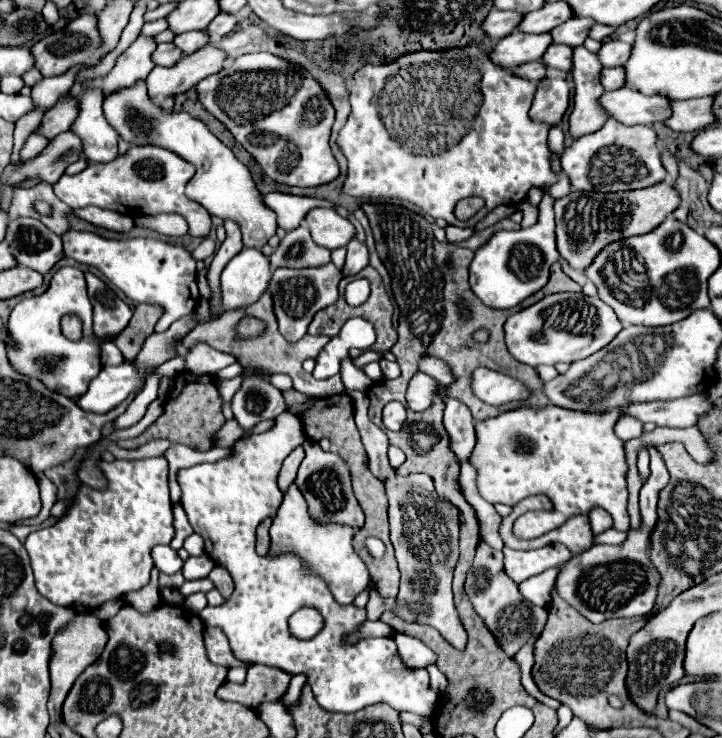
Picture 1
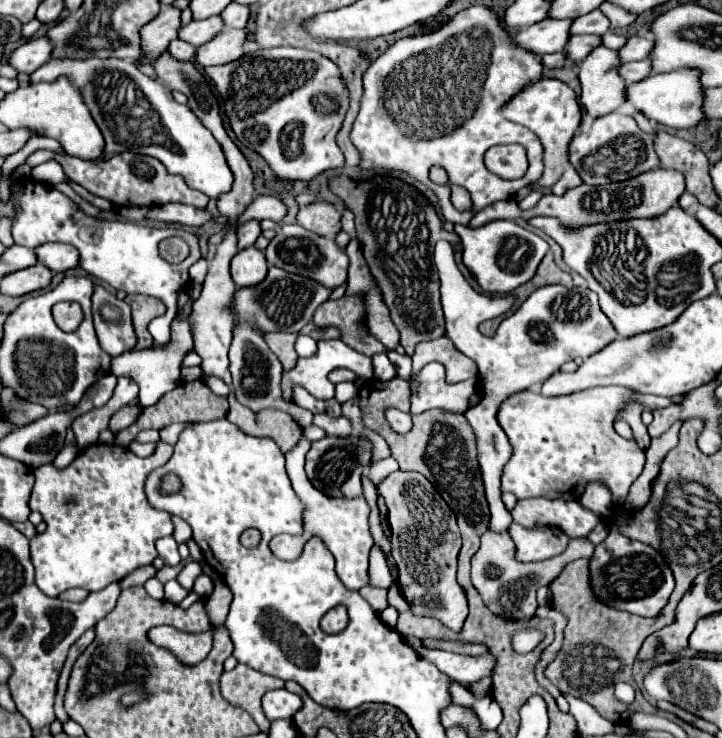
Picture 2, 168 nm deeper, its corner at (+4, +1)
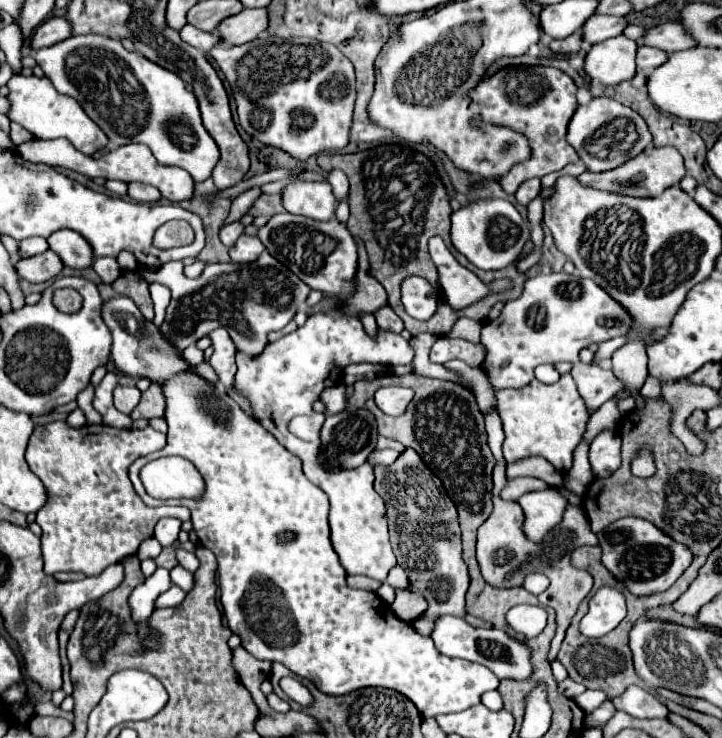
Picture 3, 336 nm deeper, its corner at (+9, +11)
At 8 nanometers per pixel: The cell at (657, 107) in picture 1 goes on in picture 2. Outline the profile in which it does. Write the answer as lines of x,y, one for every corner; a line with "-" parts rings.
688,69
688,71
672,71
672,73
658,73
658,75
648,75
646,79
632,83
626,87
626,101
634,105
636,111
646,115
648,119
674,127
674,129
688,129
694,127
702,121
702,87
698,81
698,71

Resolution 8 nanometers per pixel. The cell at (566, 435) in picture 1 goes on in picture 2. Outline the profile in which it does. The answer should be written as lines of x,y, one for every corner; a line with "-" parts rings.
594,387
580,393
572,393
566,397
542,397
534,391
520,391
510,395
498,409
498,423
504,429
510,445
512,457
502,469
502,491
514,493
516,499
528,497
546,497
546,499
580,499
582,491
592,481
602,481
612,493
614,506
621,507
628,495
630,486
640,475
645,465
645,452
636,445
634,439
628,441
621,437
613,437
612,425
620,417
622,409
628,403
640,403
646,411
664,409
672,405
670,397
658,395
642,395
628,391
624,387

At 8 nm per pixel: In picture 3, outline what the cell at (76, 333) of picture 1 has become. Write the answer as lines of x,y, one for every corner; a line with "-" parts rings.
57,289
53,295
53,305
63,313
75,313
81,309
81,295
75,289

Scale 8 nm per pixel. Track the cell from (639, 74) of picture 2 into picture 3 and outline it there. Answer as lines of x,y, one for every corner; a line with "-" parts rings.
641,45
637,50
636,64
637,71
643,72
649,76
659,65
663,65
667,61
667,53
657,49
657,47
649,47
649,45

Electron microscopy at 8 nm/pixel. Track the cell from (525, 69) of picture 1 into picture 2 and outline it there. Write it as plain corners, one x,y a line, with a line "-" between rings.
552,53
552,55
544,55
542,57
542,65
546,69
554,69
554,67
562,67
566,63
564,59
564,53

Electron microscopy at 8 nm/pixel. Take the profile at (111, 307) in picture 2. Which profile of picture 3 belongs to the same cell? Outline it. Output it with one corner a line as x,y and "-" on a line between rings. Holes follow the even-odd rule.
115,297
105,301
103,319
113,335
111,355
117,371
129,377
147,377
151,383
161,383
165,393
165,421
169,425
167,445
161,451
137,459
129,467
131,483
149,507
185,505
191,509
193,529
201,545
213,551
217,557
221,605
229,629
243,639
241,645
253,657
271,663
283,663
295,675
309,679
321,693
327,695
345,695
361,687
395,689
411,699
423,717
463,711
481,703
481,695
485,691
499,687
499,679
493,671
485,669
485,665
441,655
429,637
419,635
411,623
397,619
387,603
383,607
383,601
377,597
377,593
351,589
347,585
347,573
337,561
337,553
329,539
329,499
305,477
301,459
281,447
279,441
261,425
257,425
257,421
249,417
223,389
219,395
217,387
209,385
203,377
197,377
193,367
181,357
181,351
167,341
153,321
147,321
141,315
129,297
-
163,455
187,457
199,469
207,485
201,501
157,501
145,493
139,471
145,461
153,461
153,457
-
283,533
293,533
293,539
285,541
281,537

